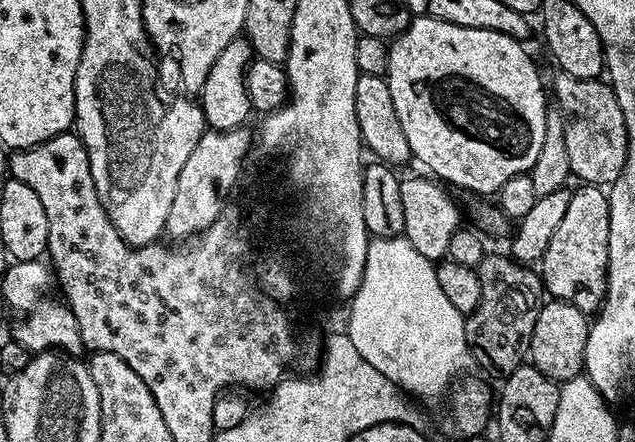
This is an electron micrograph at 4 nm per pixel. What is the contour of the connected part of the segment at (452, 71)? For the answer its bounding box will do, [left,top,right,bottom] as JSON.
[387,17,547,195]

